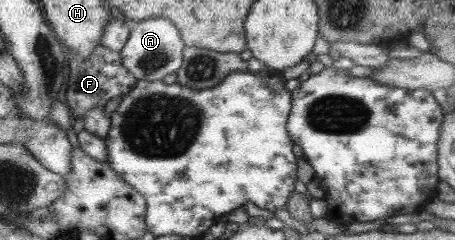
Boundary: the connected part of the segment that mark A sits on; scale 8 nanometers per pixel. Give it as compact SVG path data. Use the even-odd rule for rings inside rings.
M145 19L129 24L128 39L119 51L121 65L136 80L159 81L168 73L173 73L181 65L183 43L177 35L177 29L167 19Z

